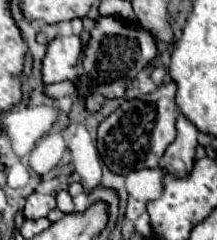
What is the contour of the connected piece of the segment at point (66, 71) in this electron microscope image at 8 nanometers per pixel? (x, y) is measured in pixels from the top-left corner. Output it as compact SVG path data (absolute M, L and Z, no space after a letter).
M58 36L48 44L46 58L42 62L44 84L76 78L76 64L82 56L80 36Z

